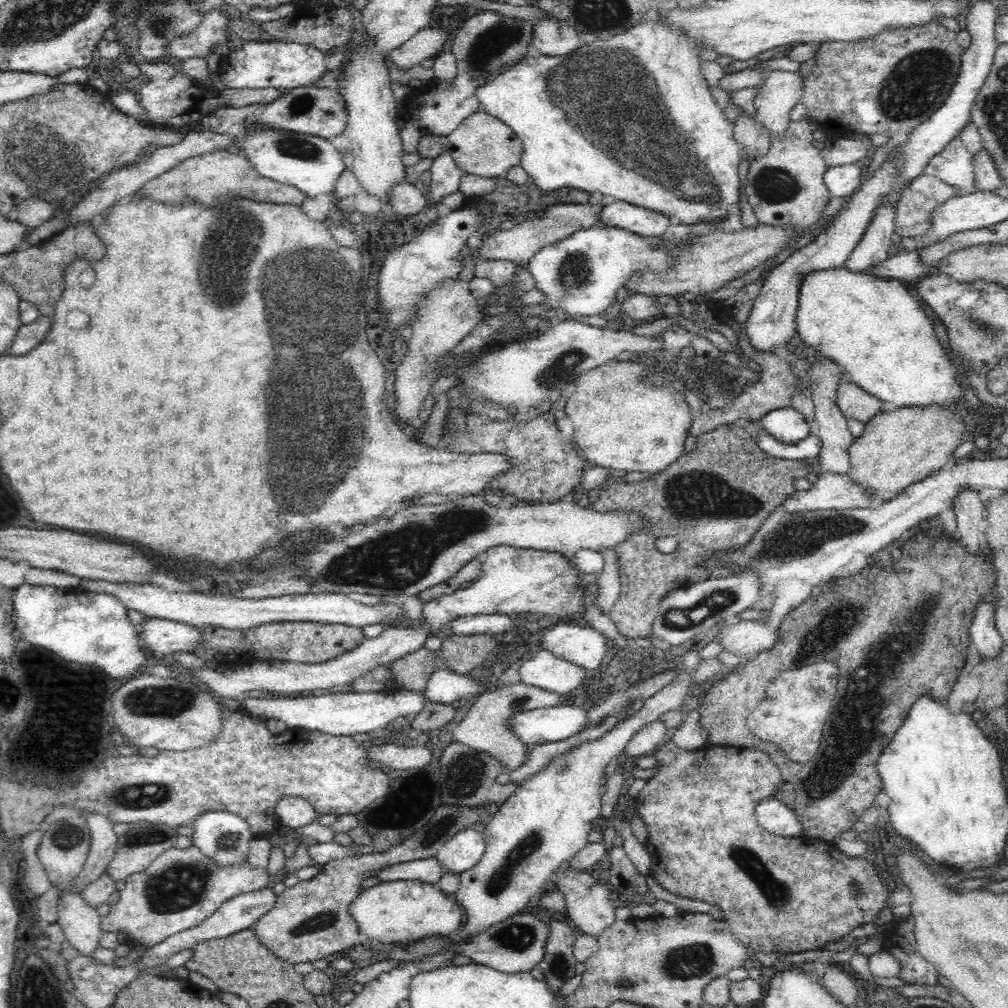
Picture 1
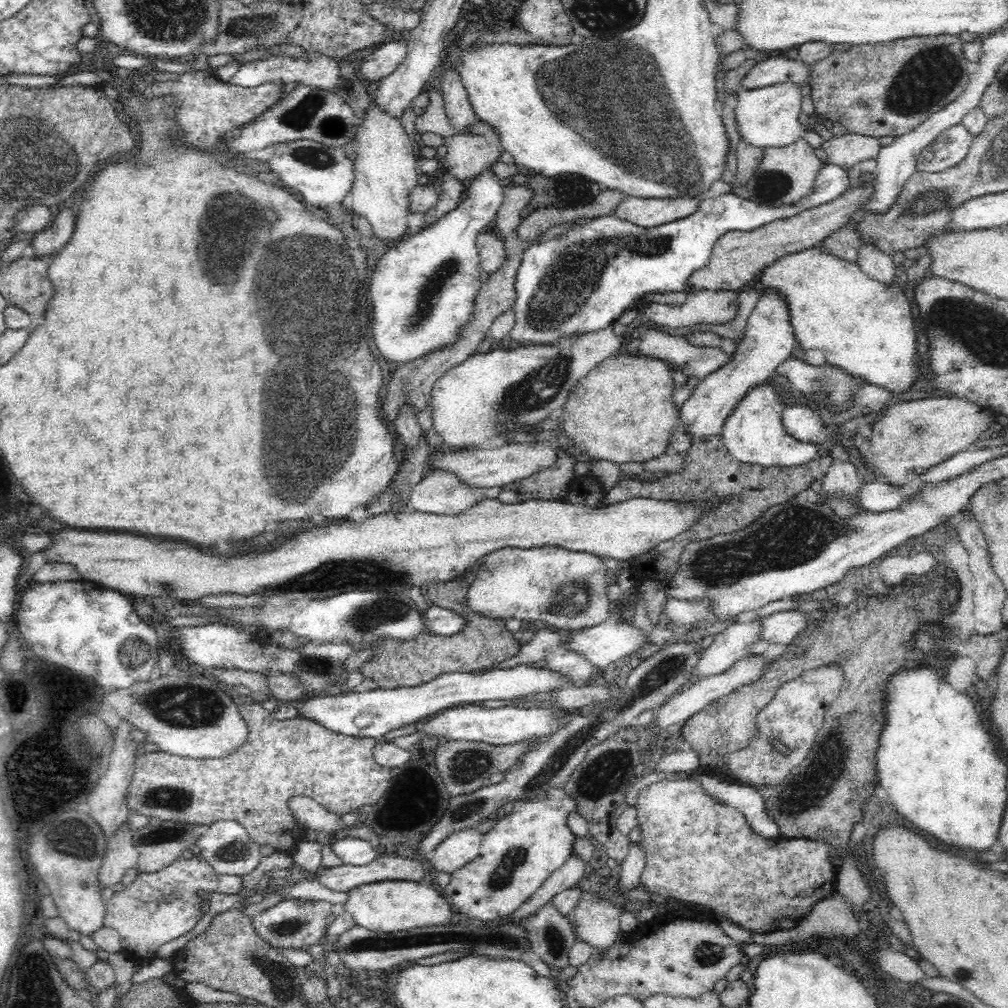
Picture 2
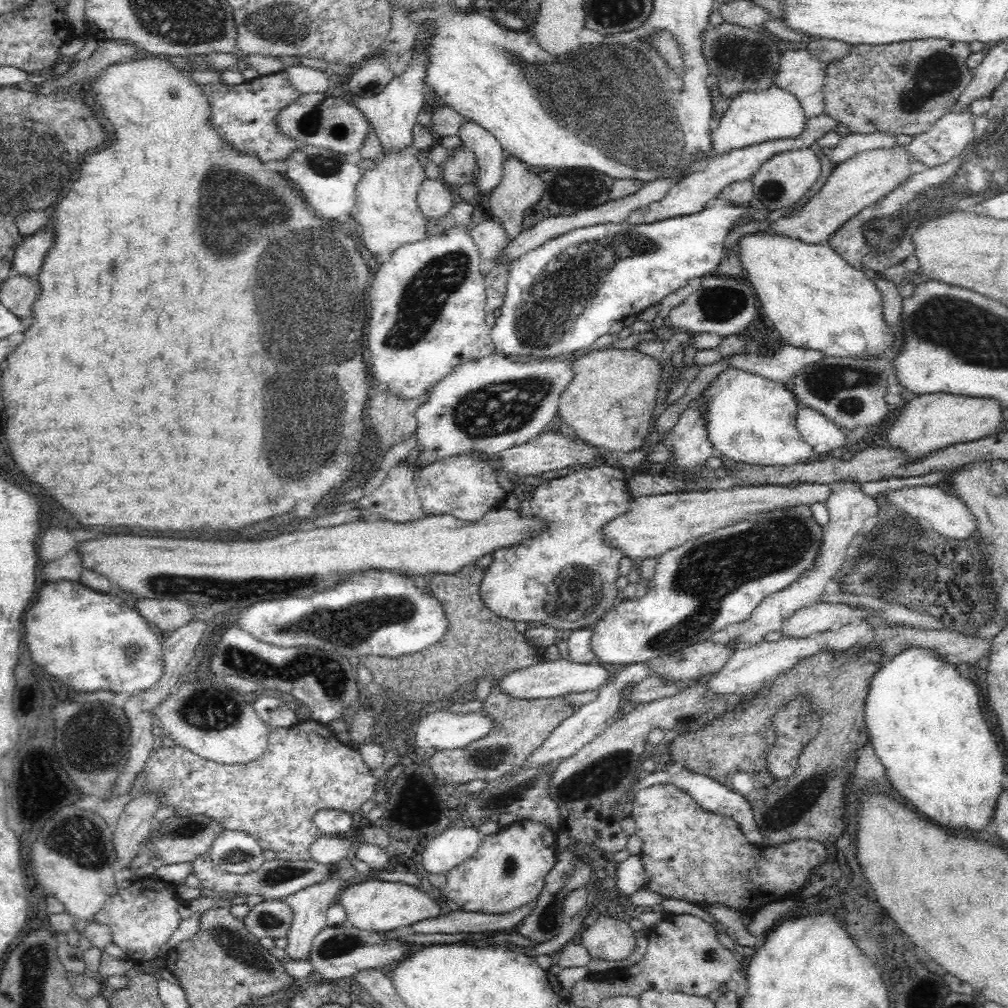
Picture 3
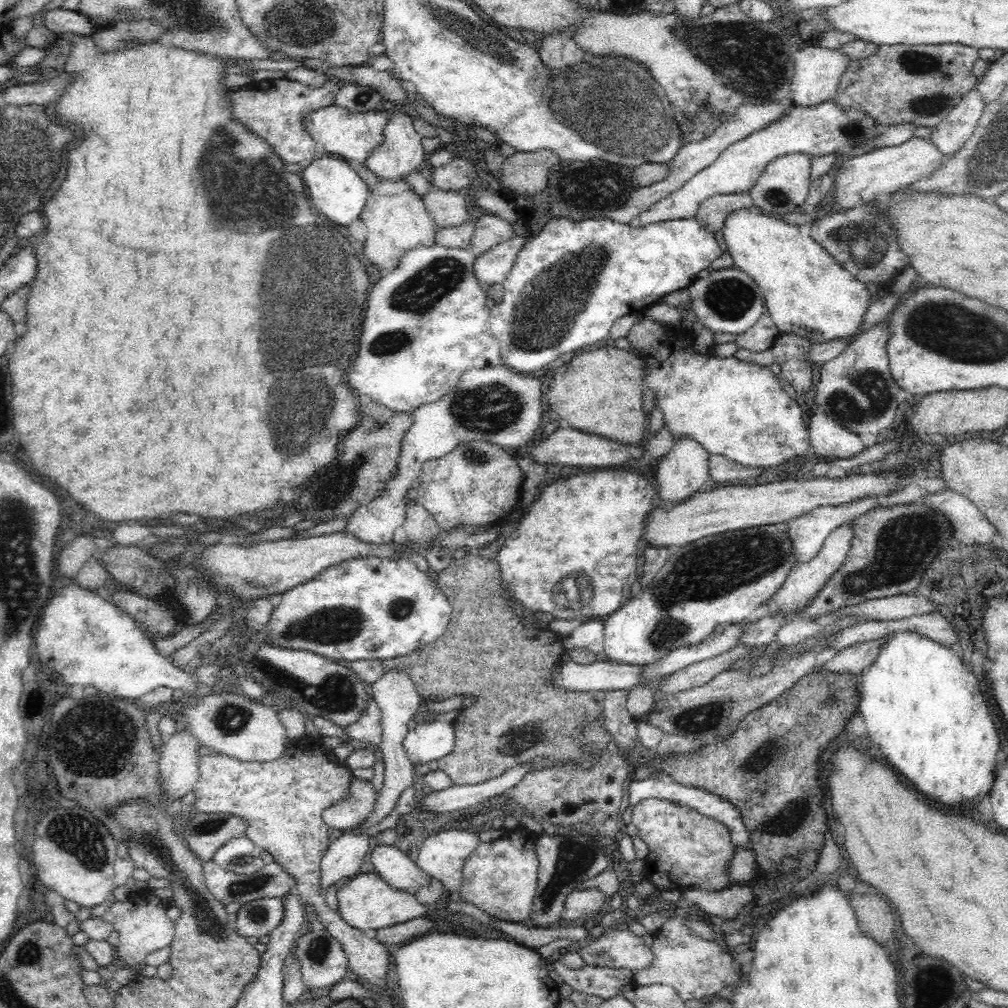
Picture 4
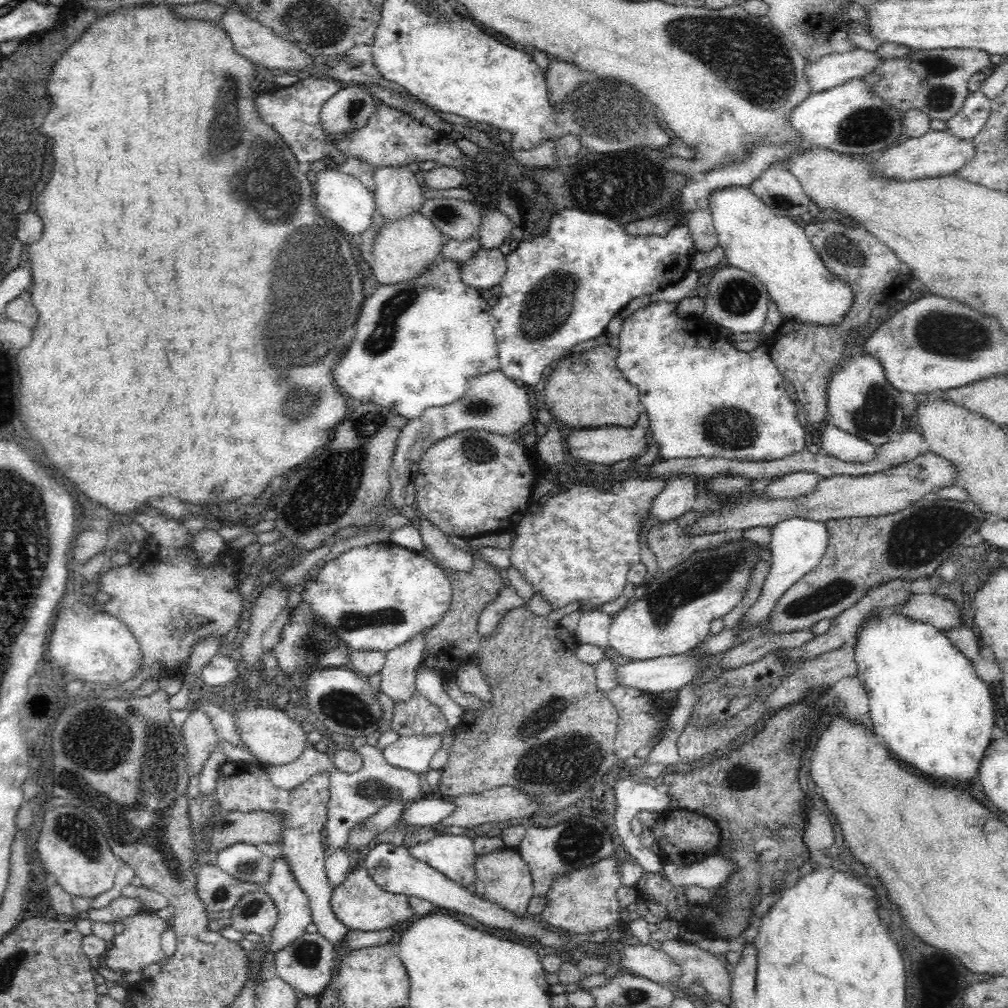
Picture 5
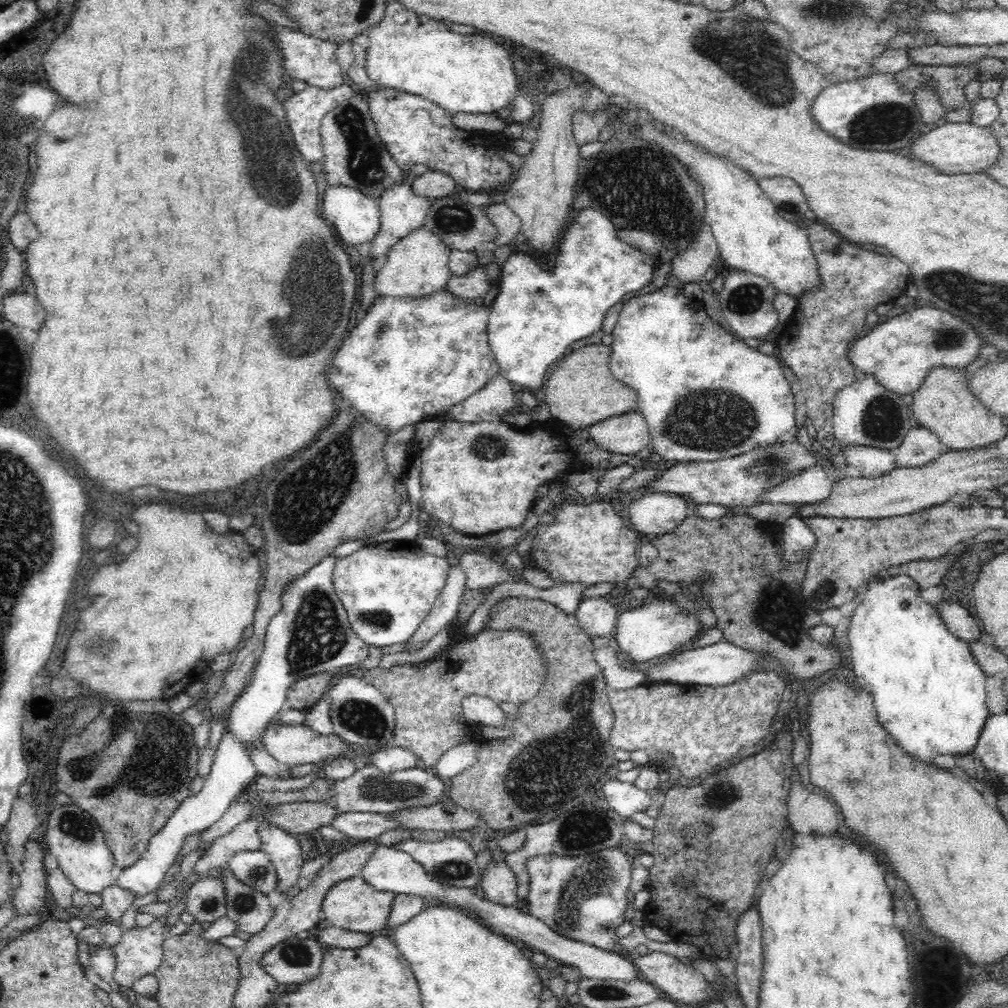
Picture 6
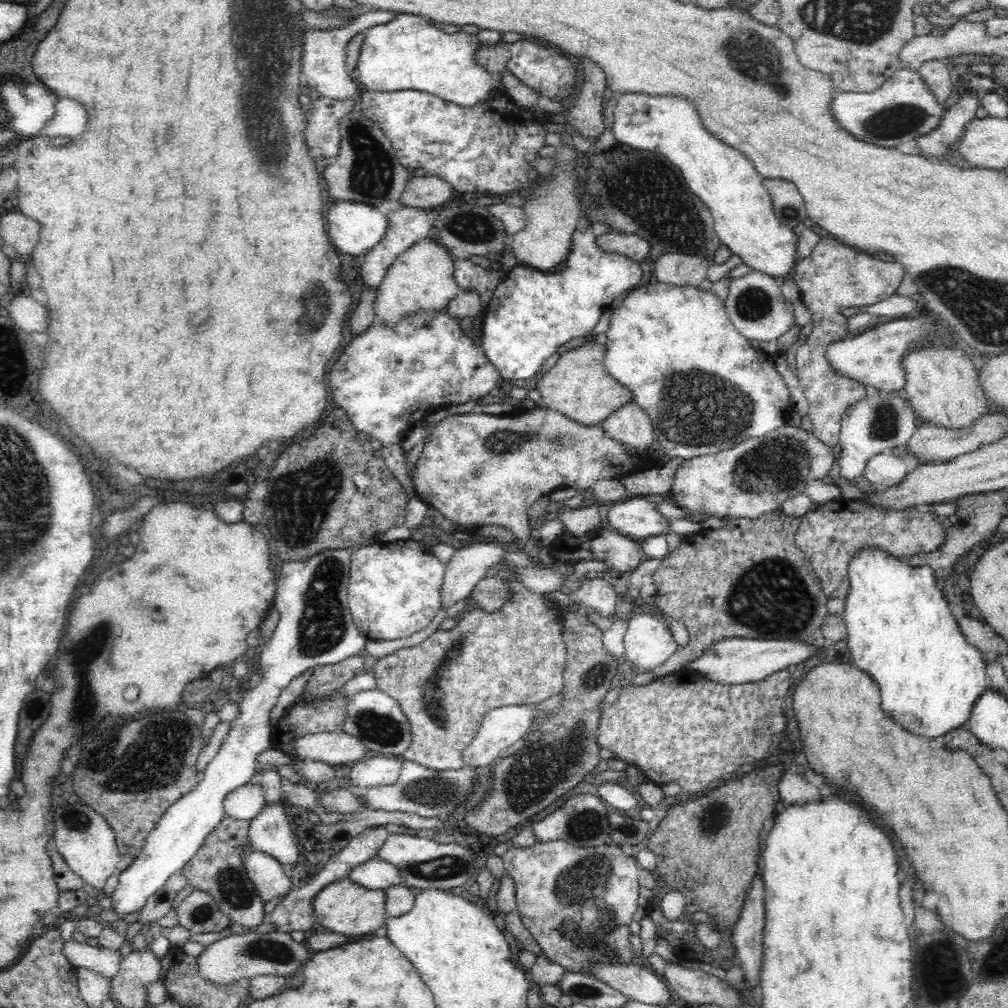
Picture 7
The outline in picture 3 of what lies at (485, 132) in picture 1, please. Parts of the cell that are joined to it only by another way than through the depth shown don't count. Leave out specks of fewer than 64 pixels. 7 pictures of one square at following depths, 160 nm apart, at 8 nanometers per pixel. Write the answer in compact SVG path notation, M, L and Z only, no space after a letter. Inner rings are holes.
M462 146L451 153L449 160L441 166L443 182L457 189L464 184L474 182L477 162L473 152Z

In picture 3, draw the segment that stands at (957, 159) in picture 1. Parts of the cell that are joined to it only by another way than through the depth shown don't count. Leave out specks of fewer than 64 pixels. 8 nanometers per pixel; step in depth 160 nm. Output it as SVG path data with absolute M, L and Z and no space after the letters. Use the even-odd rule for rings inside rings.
M969 106L948 112L930 130L916 135L907 146L910 157L934 168L959 156L974 137L976 116Z

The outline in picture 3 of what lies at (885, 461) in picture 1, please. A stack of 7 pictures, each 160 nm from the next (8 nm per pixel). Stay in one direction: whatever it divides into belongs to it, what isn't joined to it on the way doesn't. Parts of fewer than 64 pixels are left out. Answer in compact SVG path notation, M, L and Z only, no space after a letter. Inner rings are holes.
M958 394L919 395L904 404L904 410L892 424L886 440L892 448L902 448L908 460L914 461L934 450L970 442L1000 432L1004 407L994 398L962 397Z

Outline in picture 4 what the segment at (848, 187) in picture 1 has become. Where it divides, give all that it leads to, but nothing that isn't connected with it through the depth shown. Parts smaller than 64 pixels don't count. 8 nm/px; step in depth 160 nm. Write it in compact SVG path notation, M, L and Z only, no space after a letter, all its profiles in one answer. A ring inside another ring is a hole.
M552 216L547 220L537 235L526 237L524 246L516 252L516 260L503 282L502 301L495 304L489 312L489 327L492 336L498 341L501 348L503 364L518 371L526 373L536 373L545 370L547 364L554 362L556 358L566 354L566 352L583 351L592 348L593 344L608 337L610 328L622 316L630 313L642 313L644 310L658 303L660 298L665 297L670 292L686 290L697 278L698 272L708 268L713 260L722 256L722 251L718 247L714 234L706 226L694 217L689 219L668 219L664 222L654 223L645 227L631 227L627 223L620 224L610 220L606 216L586 218L584 220L570 220L563 216Z

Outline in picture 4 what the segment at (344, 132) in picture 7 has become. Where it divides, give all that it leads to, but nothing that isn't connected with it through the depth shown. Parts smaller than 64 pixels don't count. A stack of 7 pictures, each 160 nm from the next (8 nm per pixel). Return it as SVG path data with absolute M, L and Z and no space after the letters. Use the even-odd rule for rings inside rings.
M341 83L338 94L334 96L331 104L344 107L350 113L358 114L376 111L381 96L365 86L350 83Z

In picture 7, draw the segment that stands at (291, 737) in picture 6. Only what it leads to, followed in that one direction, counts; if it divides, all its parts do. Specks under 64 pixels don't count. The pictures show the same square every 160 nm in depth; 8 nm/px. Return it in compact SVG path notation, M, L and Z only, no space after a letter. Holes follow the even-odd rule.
M344 731L302 735L291 746L295 750L294 759L316 760L341 770L372 755L355 736Z

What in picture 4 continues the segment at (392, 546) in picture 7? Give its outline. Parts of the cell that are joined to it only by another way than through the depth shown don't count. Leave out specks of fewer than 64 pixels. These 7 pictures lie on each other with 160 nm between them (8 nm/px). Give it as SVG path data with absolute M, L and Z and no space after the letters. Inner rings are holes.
M400 556L398 559L359 557L358 559L349 559L338 565L330 566L321 574L318 574L317 578L312 578L308 582L301 583L287 590L285 593L281 593L279 603L276 610L273 610L270 617L270 624L268 624L268 644L276 642L276 644L280 644L280 647L284 647L285 649L311 650L318 654L326 654L328 658L333 658L334 661L341 658L344 658L348 662L352 660L390 660L406 656L406 654L413 652L420 646L436 641L450 623L452 611L453 608L447 596L435 581L435 575L432 575L430 572L424 573L424 571L420 571L409 557Z

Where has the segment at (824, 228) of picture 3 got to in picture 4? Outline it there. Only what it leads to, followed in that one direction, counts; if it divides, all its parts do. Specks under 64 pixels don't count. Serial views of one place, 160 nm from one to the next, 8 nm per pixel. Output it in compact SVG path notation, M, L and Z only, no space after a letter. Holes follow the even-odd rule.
M916 136L897 146L874 149L874 152L865 151L864 156L852 155L852 160L845 157L846 164L836 176L834 200L842 208L854 208L874 200L884 200L888 194L926 178L949 158L952 156L942 155L942 151L932 145L929 138Z

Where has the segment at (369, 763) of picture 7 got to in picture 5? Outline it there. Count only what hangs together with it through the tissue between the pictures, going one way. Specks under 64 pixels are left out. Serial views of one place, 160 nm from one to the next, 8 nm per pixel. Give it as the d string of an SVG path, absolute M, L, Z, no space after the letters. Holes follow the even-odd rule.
M440 735L400 737L381 751L384 760L394 768L427 772L434 752L441 748L440 742Z

